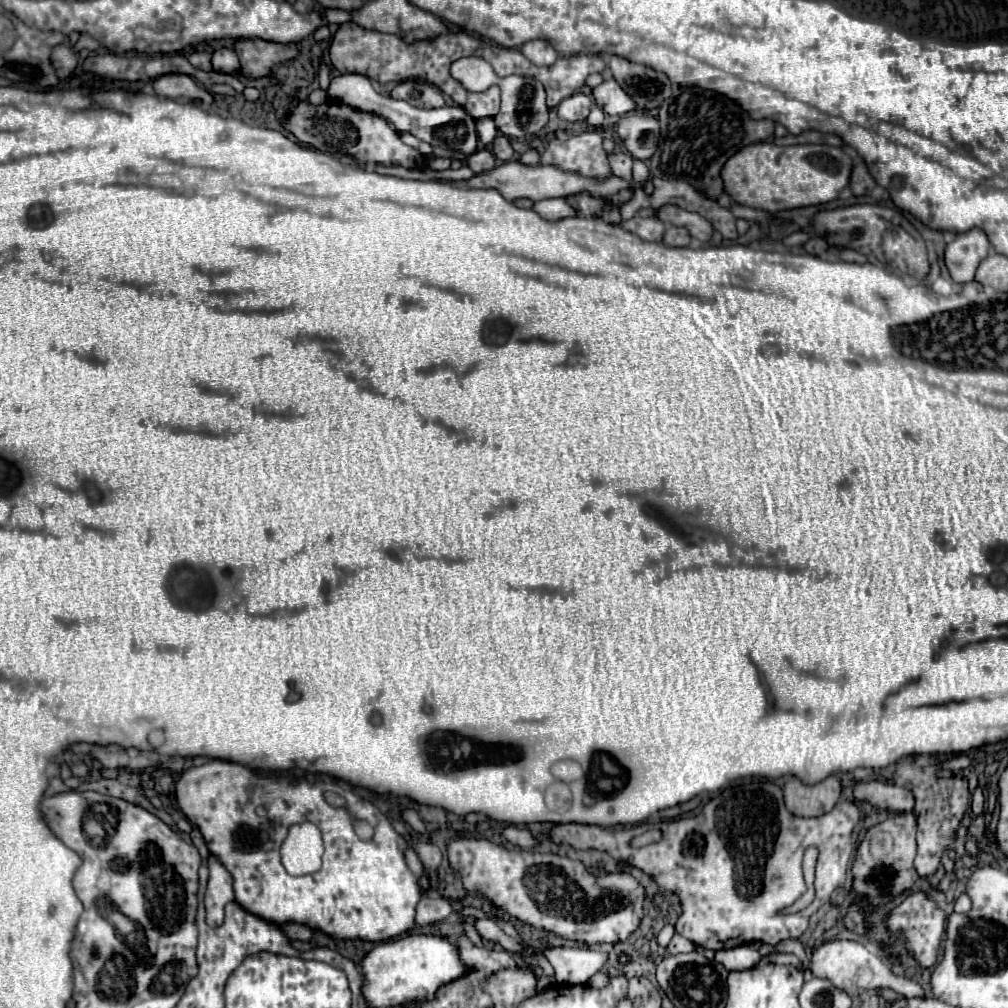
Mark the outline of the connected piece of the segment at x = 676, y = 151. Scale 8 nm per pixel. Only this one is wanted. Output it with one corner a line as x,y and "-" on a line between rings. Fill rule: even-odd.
674,87
672,97
666,99
666,103
662,103
662,107
660,107
660,131
662,133
660,133
658,149
650,159
652,177
680,179
680,181
694,185
696,189
698,189
698,179
700,179
700,187
706,191
706,195
716,199
724,191
722,175
720,175
724,163
742,147
760,143
766,137
770,137
774,133
774,121
772,119
756,121
742,107
738,107
738,103
734,103
732,99
718,95
714,91
706,91
706,89
698,89
698,87

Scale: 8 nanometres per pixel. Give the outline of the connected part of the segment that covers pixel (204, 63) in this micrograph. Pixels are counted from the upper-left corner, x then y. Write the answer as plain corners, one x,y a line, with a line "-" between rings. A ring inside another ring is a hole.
196,51
196,53
192,53
192,55
188,57
188,61
190,61
194,67
202,69
202,71
210,71
210,69
212,69
212,67
210,67
210,55
208,55
206,51

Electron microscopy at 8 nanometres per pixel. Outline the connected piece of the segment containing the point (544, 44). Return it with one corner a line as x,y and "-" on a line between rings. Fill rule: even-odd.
536,39
530,43
524,43
520,47
522,55
526,55
526,59
530,59
534,65
552,65
558,59
558,53
554,51
554,47
548,41

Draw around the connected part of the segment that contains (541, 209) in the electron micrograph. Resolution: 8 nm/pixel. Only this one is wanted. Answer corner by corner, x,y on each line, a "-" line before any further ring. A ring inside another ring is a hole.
542,199
534,203
534,211
546,221
558,221
566,217
574,217
576,211
564,199

